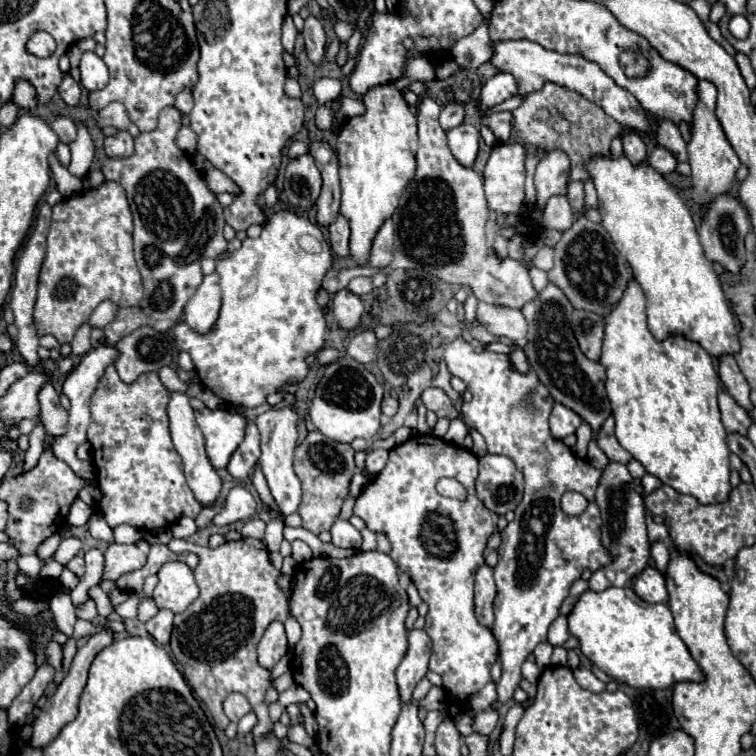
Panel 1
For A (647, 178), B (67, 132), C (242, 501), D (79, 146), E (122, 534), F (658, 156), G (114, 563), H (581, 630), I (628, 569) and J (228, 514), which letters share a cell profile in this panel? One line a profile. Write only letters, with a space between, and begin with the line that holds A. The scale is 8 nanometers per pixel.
A
B
C J
D
E
F
G
H
I

